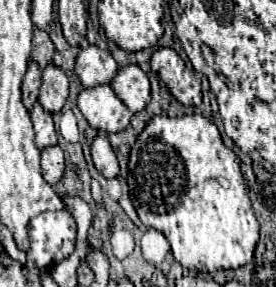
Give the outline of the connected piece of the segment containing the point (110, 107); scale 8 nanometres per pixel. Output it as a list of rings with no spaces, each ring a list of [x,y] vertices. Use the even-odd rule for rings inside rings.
[[[109,85],[83,89],[77,103],[87,123],[101,133],[111,135],[125,131],[133,117],[133,113],[123,105],[123,101],[113,93]]]

